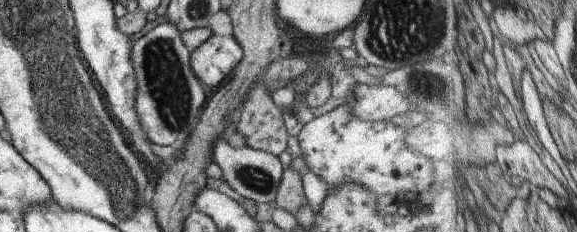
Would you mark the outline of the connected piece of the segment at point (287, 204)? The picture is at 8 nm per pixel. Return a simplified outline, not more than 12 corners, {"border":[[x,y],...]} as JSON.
{"border":[[283,168],[275,202],[293,215],[308,203],[299,172]]}

